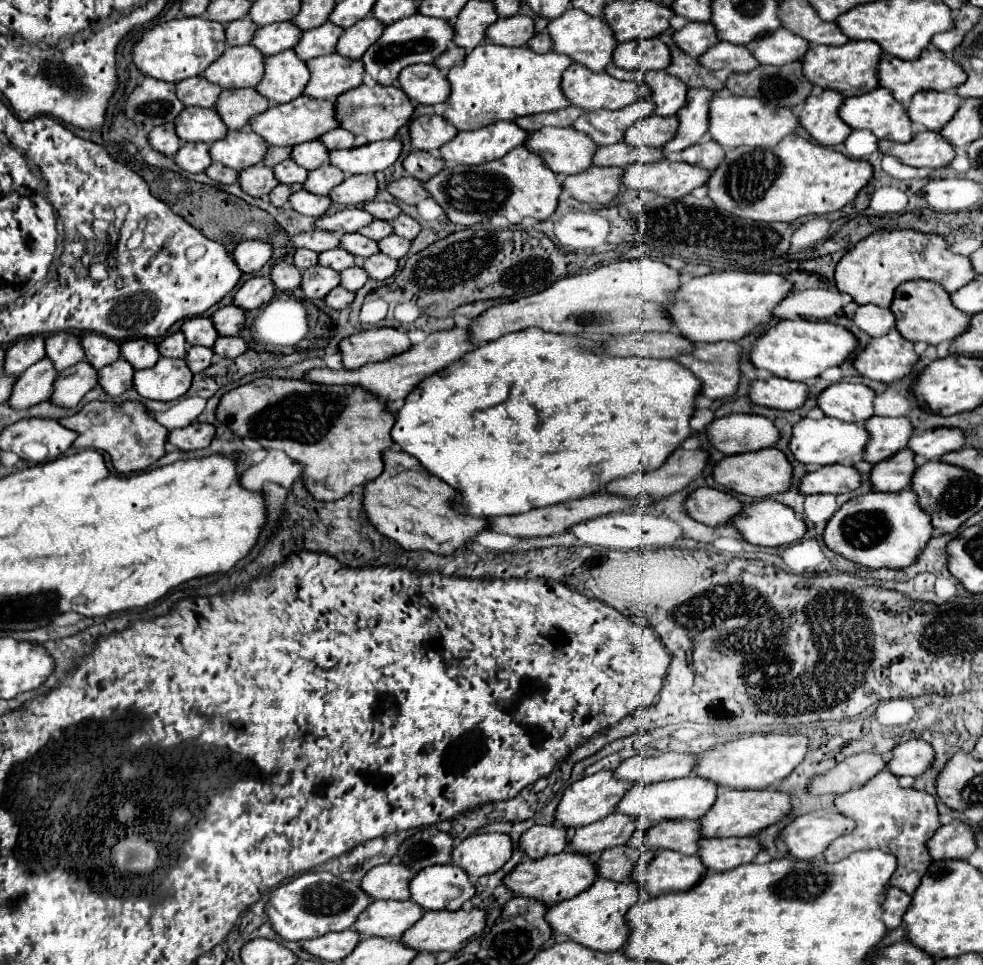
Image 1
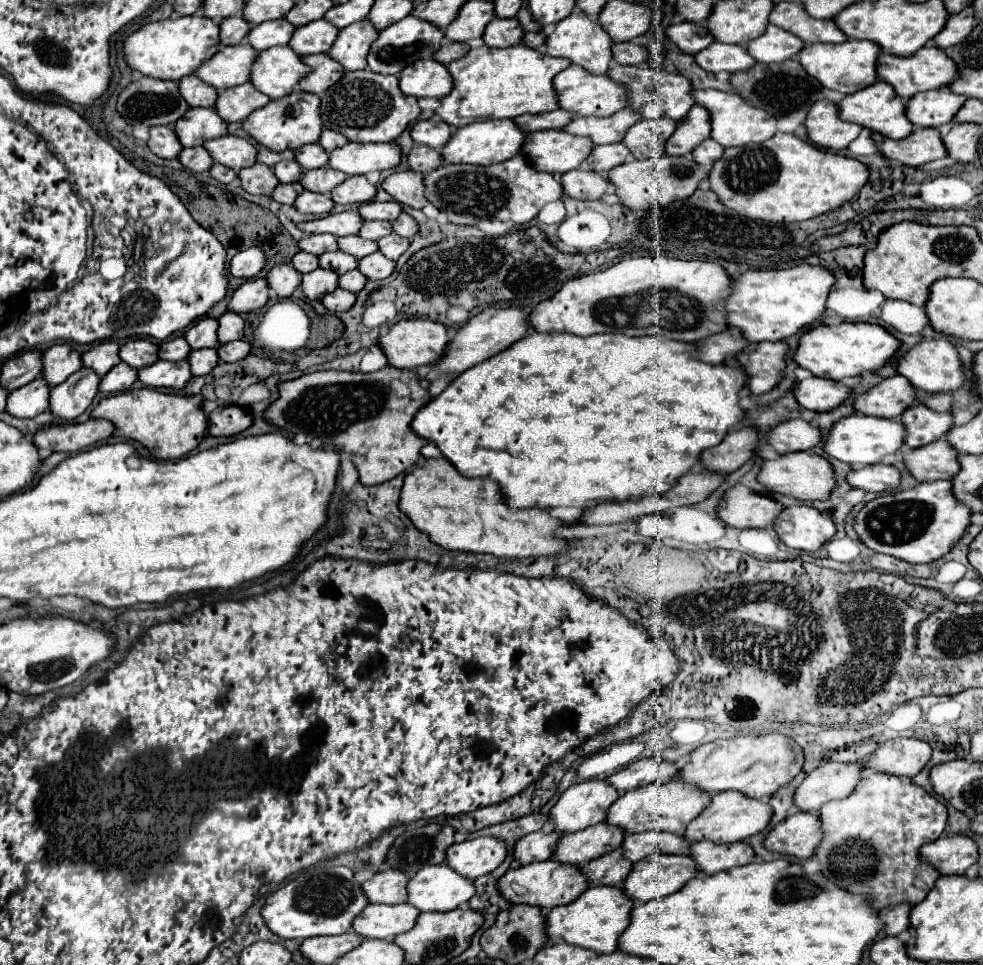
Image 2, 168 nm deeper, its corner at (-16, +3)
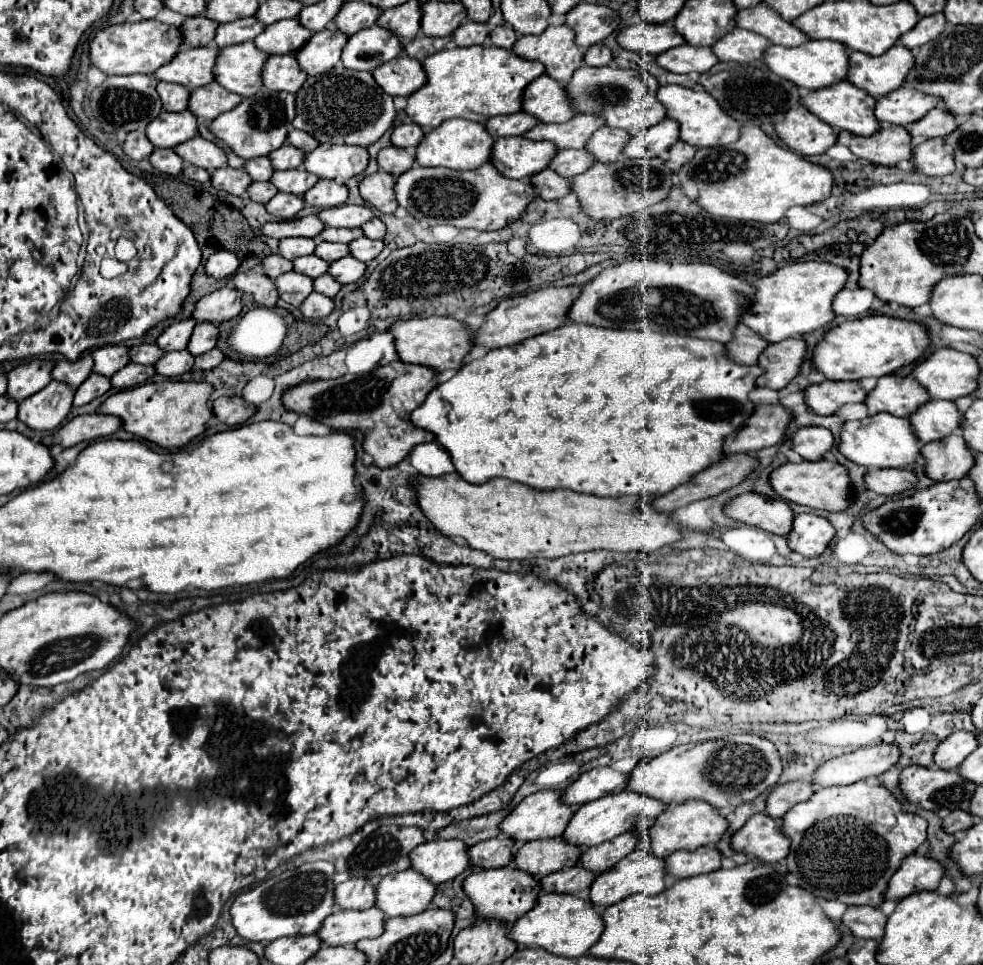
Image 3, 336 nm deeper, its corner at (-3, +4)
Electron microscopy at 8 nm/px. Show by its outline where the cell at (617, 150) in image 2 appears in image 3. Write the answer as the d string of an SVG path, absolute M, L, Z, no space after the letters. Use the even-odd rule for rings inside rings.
M559 149L549 163L549 167L553 171L557 171L559 175L563 175L567 179L587 171L591 165L593 165L591 155L587 155L585 149L579 149L579 151L577 149Z

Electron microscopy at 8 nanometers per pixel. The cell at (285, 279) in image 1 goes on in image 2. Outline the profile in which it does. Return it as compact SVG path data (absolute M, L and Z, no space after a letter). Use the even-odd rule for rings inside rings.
M278 264L272 270L268 270L268 274L266 274L270 288L280 298L292 296L292 292L300 286L300 278L302 278L302 274L296 272L296 268L292 264Z

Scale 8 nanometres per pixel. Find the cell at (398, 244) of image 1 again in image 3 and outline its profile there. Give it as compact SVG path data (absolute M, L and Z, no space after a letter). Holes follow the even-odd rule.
M359 237L355 241L349 243L349 253L351 257L357 257L359 261L363 263L369 263L371 259L375 259L383 249L383 241L373 241L373 239L367 239L367 237Z

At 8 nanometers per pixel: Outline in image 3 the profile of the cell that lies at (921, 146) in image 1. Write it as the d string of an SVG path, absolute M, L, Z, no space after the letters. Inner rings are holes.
M883 127L869 137L857 137L849 131L839 131L837 143L851 149L859 159L875 165L895 165L911 157L911 135L905 127Z

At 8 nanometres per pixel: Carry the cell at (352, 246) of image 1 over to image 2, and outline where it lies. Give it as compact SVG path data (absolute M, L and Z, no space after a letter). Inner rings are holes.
M358 234L338 238L338 246L340 246L342 252L348 252L348 254L352 254L352 256L356 256L356 258L364 258L364 256L368 256L368 254L372 254L372 252L378 250L376 242L364 240L364 238L360 238Z

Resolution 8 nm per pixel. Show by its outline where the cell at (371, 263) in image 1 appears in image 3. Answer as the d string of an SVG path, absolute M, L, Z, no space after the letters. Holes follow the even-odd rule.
M347 255L347 257L343 257L343 259L339 259L339 261L333 261L331 263L331 269L327 271L331 277L337 277L337 281L341 283L341 285L345 285L345 283L355 283L355 281L359 281L361 277L363 277L363 273L365 273L365 263L361 263L361 261L357 261L355 257L351 257L351 255Z

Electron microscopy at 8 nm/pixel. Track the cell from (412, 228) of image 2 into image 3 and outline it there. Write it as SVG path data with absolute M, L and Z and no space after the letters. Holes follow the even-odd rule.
M373 217L367 223L363 223L361 229L363 229L363 235L369 237L369 239L383 239L383 235L385 235L385 225L377 217Z

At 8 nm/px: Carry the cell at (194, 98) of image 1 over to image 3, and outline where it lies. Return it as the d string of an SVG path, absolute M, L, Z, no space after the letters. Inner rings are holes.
M159 83L157 85L157 93L159 99L163 103L165 111L171 113L179 113L187 109L187 101L189 101L189 91L183 85L175 85L175 83Z

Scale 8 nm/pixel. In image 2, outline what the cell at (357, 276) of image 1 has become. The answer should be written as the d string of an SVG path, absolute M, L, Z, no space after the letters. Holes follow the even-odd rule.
M350 270L348 274L340 276L340 284L338 286L344 288L344 290L350 290L354 294L358 294L366 286L366 282L368 282L368 278L364 274L360 274L360 270Z

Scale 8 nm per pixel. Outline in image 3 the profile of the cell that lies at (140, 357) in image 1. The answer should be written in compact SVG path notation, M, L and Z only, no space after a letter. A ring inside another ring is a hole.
M105 345L91 353L93 357L93 373L99 373L103 377L111 377L111 373L117 373L129 363L125 345Z

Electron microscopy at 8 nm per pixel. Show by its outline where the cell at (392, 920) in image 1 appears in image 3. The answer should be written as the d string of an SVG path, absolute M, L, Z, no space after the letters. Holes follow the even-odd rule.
M371 907L367 911L335 911L331 917L323 921L319 927L319 933L315 933L321 941L321 945L353 945L359 939L377 937L383 933L383 921L385 915Z

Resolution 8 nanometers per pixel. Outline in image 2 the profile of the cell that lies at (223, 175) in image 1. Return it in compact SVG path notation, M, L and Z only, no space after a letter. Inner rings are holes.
M214 164L210 168L210 174L212 174L212 178L216 178L222 184L230 184L230 182L234 182L238 178L238 172L236 170L232 170L228 166L220 166L220 164Z

